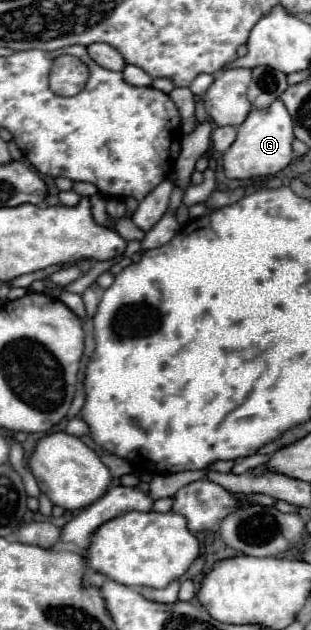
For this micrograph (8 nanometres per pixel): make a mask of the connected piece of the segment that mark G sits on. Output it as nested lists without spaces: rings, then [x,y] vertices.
[[[281,100],[273,102],[267,112],[251,110],[247,120],[237,128],[237,140],[223,154],[223,172],[231,180],[251,180],[257,176],[275,176],[283,168],[289,166],[293,158],[293,150],[291,150],[293,140],[295,140],[293,122]]]

